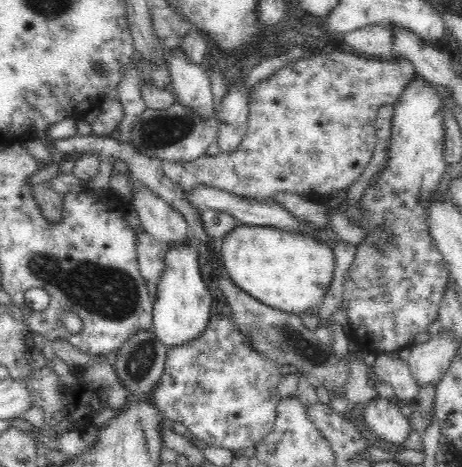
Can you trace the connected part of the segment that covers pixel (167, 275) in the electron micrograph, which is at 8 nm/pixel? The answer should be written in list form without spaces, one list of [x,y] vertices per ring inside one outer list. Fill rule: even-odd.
[[[194,239],[184,245],[171,245],[165,257],[165,272],[157,283],[158,292],[153,307],[153,320],[150,330],[159,342],[167,347],[188,344],[196,340],[206,330],[212,312],[212,296],[202,280],[198,250]]]

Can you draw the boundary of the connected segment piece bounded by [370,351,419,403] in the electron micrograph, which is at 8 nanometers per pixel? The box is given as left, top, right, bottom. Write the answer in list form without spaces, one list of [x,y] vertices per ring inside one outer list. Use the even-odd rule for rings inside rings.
[[[396,351],[378,353],[370,369],[376,373],[378,381],[392,386],[394,400],[406,400],[410,403],[418,394],[419,387],[412,379],[409,365],[400,359]]]

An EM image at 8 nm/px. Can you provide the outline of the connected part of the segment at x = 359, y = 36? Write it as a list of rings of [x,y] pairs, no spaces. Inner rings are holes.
[[[366,26],[344,34],[344,42],[352,50],[369,58],[390,59],[394,57],[392,28]]]

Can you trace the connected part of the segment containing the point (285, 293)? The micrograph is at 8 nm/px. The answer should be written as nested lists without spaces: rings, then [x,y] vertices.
[[[238,224],[219,241],[219,255],[223,268],[243,292],[290,314],[319,306],[334,277],[335,257],[326,242],[270,226]]]

